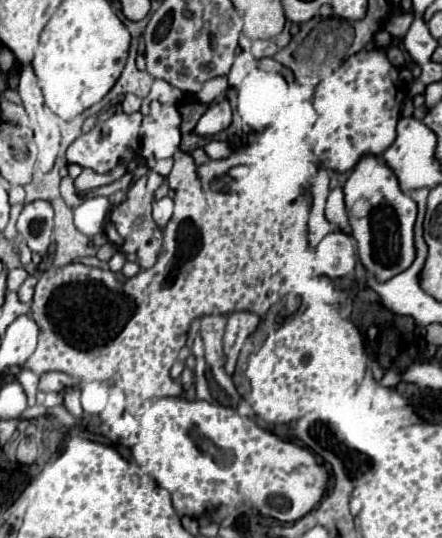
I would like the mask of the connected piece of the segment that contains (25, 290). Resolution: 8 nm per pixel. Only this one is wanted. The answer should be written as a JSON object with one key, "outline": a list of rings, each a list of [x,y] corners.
{"outline":[[[30,276],[22,286],[20,286],[20,290],[18,290],[18,296],[20,296],[20,300],[22,302],[32,302],[32,294],[34,294],[34,286],[36,286],[36,278],[34,276]]]}

